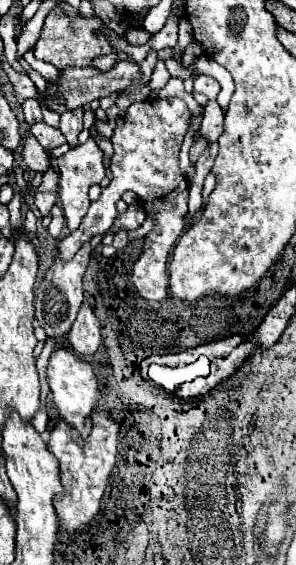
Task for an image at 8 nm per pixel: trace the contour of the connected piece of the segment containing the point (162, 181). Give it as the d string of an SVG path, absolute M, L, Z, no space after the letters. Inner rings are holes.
M145 99L131 103L123 127L115 127L111 137L115 149L111 159L111 183L101 191L101 197L91 203L85 219L81 221L81 227L59 241L57 255L61 255L61 259L71 259L77 249L81 249L81 245L99 235L99 231L113 225L117 215L115 203L125 191L135 191L141 197L143 209L157 217L157 223L155 231L147 235L143 257L139 257L133 267L133 283L139 295L145 299L159 301L167 297L167 255L177 237L183 233L189 199L189 183L179 169L179 149L187 133L187 121L189 109L181 99Z

